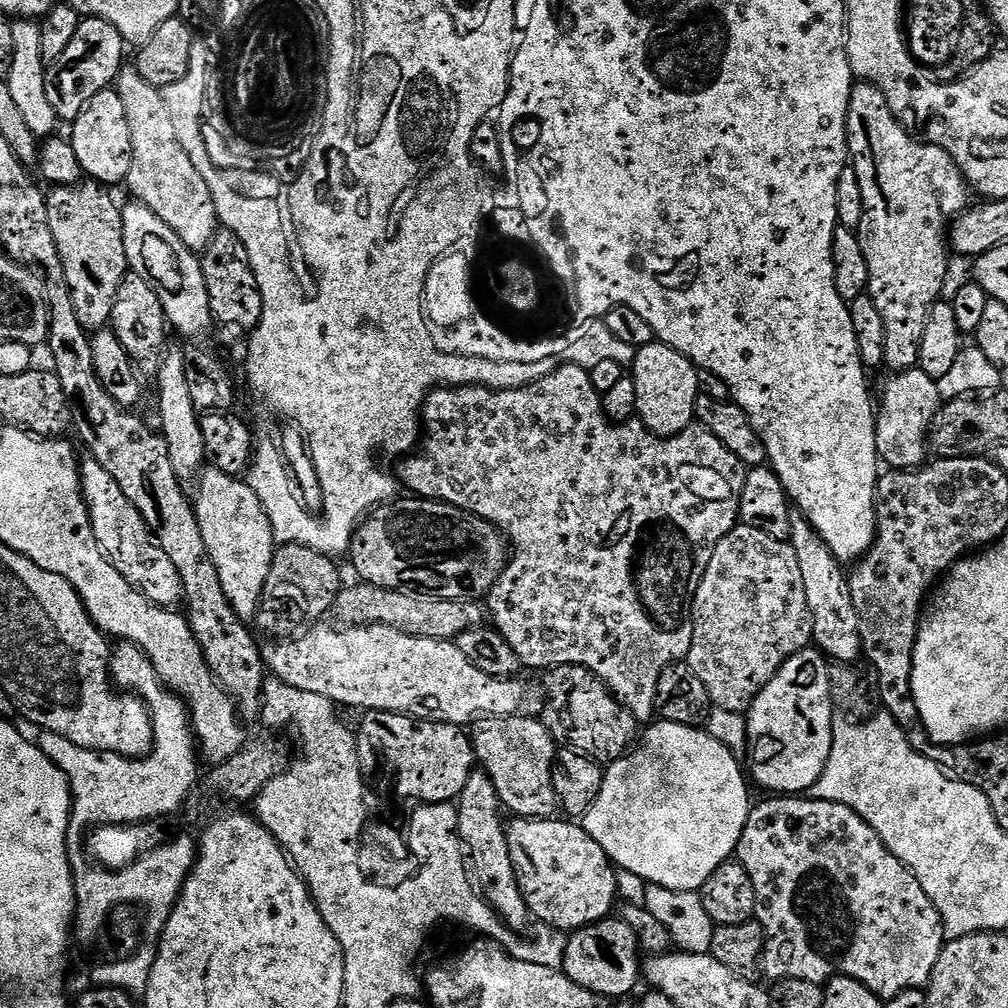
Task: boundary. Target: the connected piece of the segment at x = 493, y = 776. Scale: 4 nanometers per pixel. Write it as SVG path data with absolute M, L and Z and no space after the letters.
M527 714L481 718L471 725L470 739L479 767L494 782L494 790L498 790L501 805L507 811L509 808L513 812L511 814L513 817L525 820L546 820L557 815L558 801L554 790L552 769L558 763L558 745L549 734L543 719L531 720Z

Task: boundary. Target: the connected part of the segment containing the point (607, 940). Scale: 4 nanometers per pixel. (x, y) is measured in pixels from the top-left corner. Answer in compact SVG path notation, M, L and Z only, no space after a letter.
M619 918L600 920L597 924L587 924L578 928L567 937L568 945L564 948L564 964L562 970L578 986L586 986L598 998L604 996L628 996L636 988L636 983L642 980L642 953L638 946L638 938L634 938L634 930L626 926L626 922Z

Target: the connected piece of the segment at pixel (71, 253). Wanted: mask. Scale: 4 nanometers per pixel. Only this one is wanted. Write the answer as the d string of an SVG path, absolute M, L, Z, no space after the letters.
M81 182L75 186L56 186L51 191L47 193L50 234L54 234L54 246L58 246L62 270L74 302L74 314L78 314L78 322L88 333L95 334L109 327L118 298L118 286L122 286L122 278L130 271L126 242L122 238L124 213L103 184Z

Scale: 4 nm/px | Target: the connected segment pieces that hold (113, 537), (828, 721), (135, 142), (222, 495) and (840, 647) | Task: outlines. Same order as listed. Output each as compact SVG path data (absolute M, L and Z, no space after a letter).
M84 458L79 461L80 465L80 485L84 501L90 514L90 522L94 530L94 538L98 546L108 557L109 562L142 594L160 608L171 609L181 603L184 591L182 590L182 580L178 578L178 570L174 567L174 562L170 562L170 557L166 555L166 550L156 541L156 535L148 531L148 524L138 514L134 502L122 494L122 486L114 482L102 462L91 458Z
M809 646L794 654L794 658L786 661L776 677L758 694L746 713L746 768L751 783L765 788L768 791L765 793L807 793L826 770L832 749L834 719L828 666L829 661L815 647Z
M134 66L120 69L114 90L118 98L122 98L122 106L126 109L126 122L130 122L130 142L134 146L126 188L136 195L133 197L139 203L154 210L154 214L158 214L158 218L162 218L162 222L166 222L166 226L170 226L170 230L174 230L174 234L186 242L190 251L203 253L218 231L218 213L210 194L210 180L201 168L190 162L186 150L182 150L182 142L178 142L163 91L150 86L150 82L146 82L146 78L142 78Z
M211 466L205 467L198 476L194 507L198 518L198 530L202 530L202 538L206 542L206 550L210 550L210 558L214 562L214 570L218 570L218 578L222 582L222 594L230 602L230 606L240 615L240 619L248 622L256 615L260 606L260 596L264 593L266 578L270 574L272 553L278 545L272 536L270 518L254 490L243 479L221 472Z
M793 515L790 522L792 533L788 543L794 546L794 555L798 557L798 566L802 570L802 583L806 586L806 606L812 615L812 639L815 647L825 657L842 664L856 664L861 659L860 631L858 614L854 610L854 598L850 598L850 586L845 565L834 558L826 542L810 526L802 515Z

